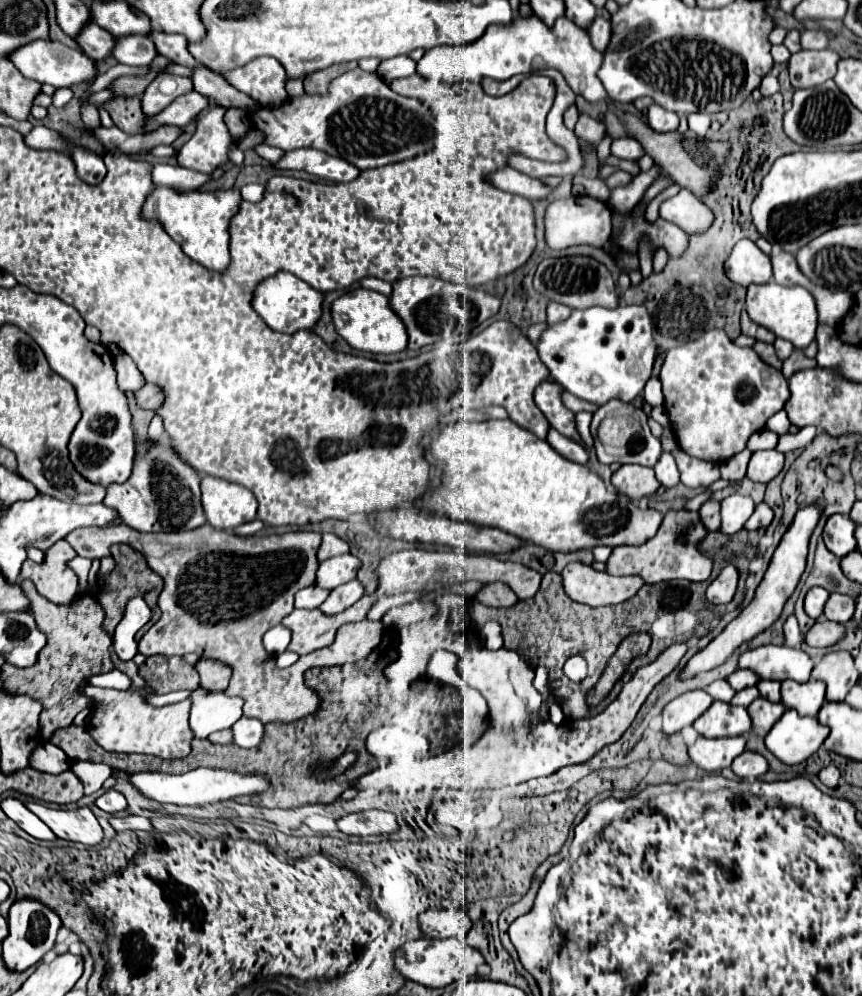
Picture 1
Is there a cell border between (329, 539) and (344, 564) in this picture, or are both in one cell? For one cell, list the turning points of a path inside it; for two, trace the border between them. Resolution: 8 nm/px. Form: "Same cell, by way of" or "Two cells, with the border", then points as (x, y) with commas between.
Two cells, with the border (320, 562), (326, 561), (327, 559), (330, 559), (332, 556), (335, 555), (342, 555), (350, 552)

